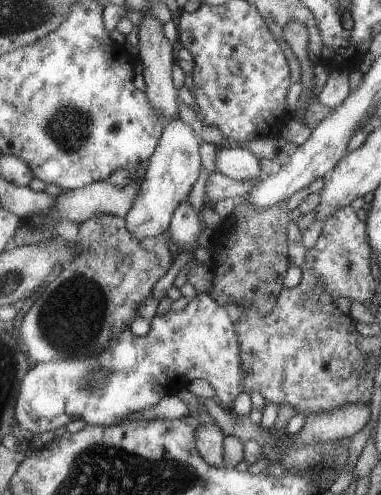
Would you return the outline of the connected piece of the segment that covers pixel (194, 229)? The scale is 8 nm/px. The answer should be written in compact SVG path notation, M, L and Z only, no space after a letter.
M187 200L177 208L172 218L169 235L185 252L195 252L199 248L197 240L203 230L204 220L197 216Z

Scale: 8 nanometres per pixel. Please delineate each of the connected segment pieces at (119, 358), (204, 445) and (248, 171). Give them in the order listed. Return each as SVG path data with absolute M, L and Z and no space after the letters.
M209 292L199 293L189 299L184 309L155 315L149 332L144 336L133 334L128 327L118 332L110 340L109 346L99 354L36 363L35 368L31 368L23 379L16 399L17 420L23 430L35 434L57 430L76 419L84 420L87 425L114 427L143 410L157 406L166 396L183 392L195 378L209 380L216 390L217 398L225 404L233 404L247 388L242 370L242 344L239 337L235 311L219 304Z
M215 419L200 423L196 438L199 452L211 466L225 467L224 442L225 434Z
M246 146L220 148L214 160L218 173L233 180L257 180L265 175L259 157Z

